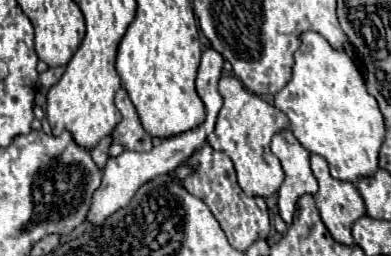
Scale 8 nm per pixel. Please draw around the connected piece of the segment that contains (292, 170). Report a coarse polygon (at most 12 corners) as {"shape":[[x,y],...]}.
{"shape":[[288,128],[272,138],[286,174],[278,214],[290,226],[298,198],[316,194],[310,152]]}

